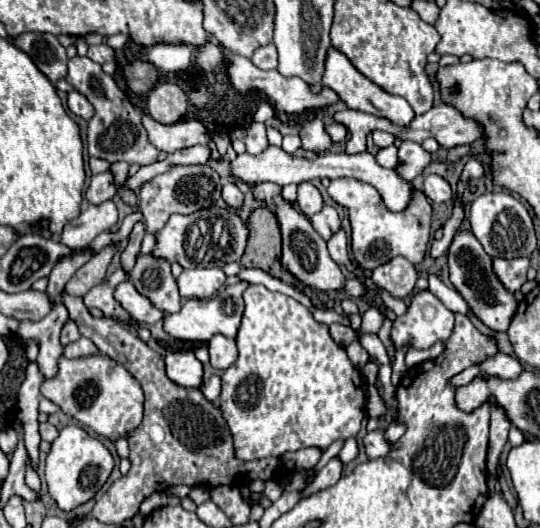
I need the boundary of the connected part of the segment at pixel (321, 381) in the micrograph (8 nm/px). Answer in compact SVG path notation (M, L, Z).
M251 285L245 293L245 313L237 333L237 361L223 373L223 389L219 395L219 407L227 427L233 435L235 457L243 461L261 457L279 457L303 447L317 447L325 451L339 439L357 437L361 421L365 417L365 385L361 373L351 365L345 349L337 345L327 325L315 323L313 313L297 299L283 293L273 293L263 285Z

